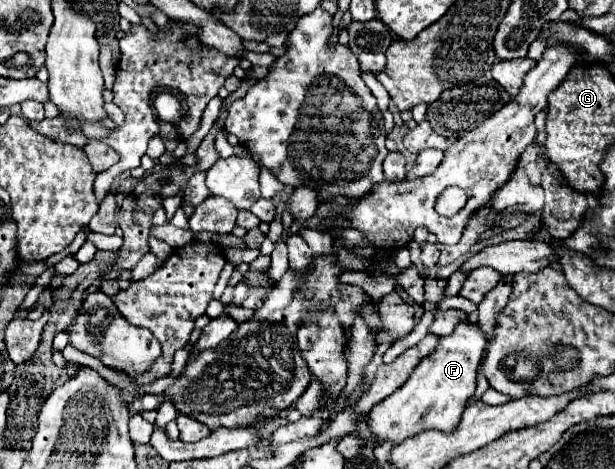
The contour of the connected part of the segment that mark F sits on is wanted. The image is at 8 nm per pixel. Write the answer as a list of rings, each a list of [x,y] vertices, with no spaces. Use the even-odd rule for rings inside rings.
[[[473,324],[457,326],[453,334],[439,338],[433,354],[423,358],[415,366],[409,380],[371,410],[367,418],[371,434],[377,440],[391,440],[399,444],[405,438],[431,428],[453,432],[459,424],[467,400],[475,392],[477,368],[483,360],[485,346],[487,346],[485,334]]]

